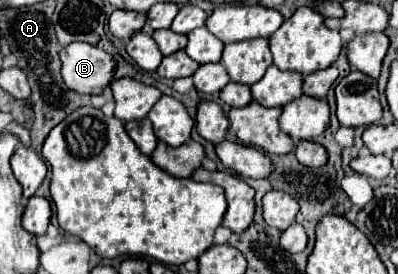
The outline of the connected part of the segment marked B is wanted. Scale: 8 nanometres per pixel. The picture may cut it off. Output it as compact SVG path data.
M73 42L61 50L63 82L79 94L101 94L113 80L115 60L111 54L85 44Z

